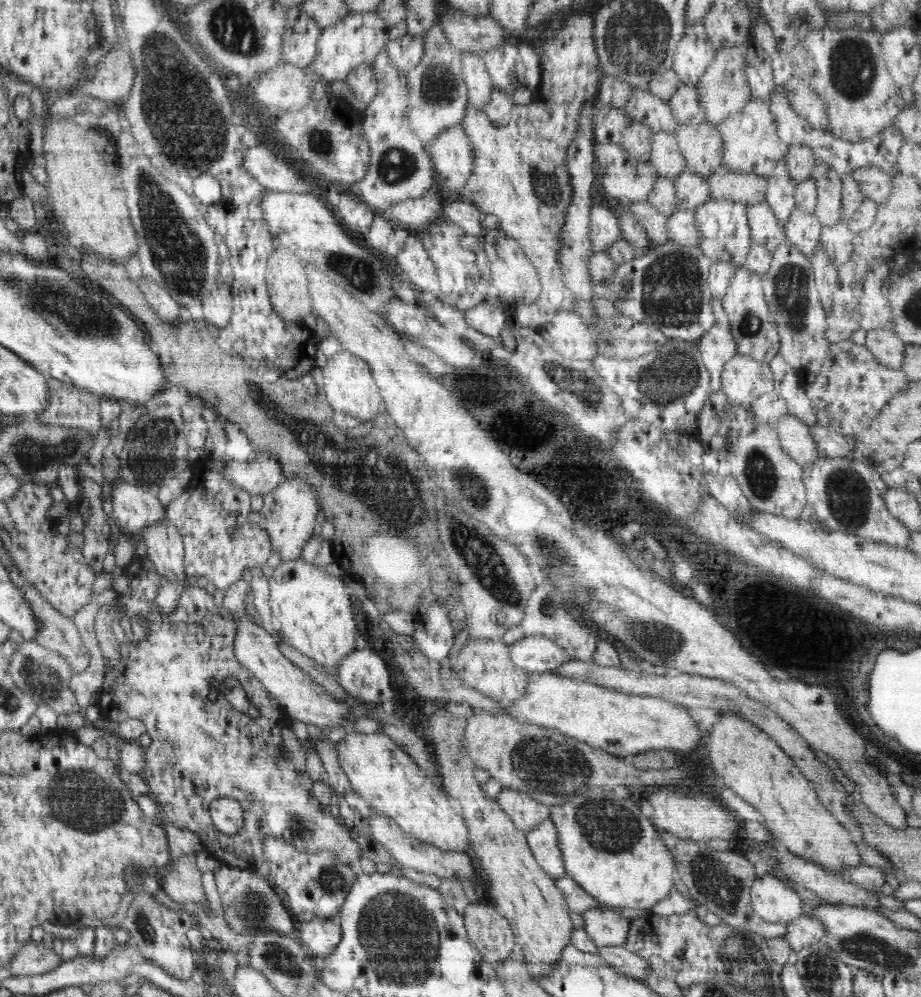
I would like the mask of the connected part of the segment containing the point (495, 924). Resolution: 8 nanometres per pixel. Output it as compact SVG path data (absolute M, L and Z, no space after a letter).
M468 904L462 915L469 941L472 942L473 945L482 953L486 962L493 965L501 963L502 961L505 961L515 949L517 949L515 937L508 919L498 914L495 907Z

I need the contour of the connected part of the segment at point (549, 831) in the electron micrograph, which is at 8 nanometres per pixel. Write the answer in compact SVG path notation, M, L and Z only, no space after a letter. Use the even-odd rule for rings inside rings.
M550 818L525 833L525 837L541 870L553 879L566 875L562 853L557 845L556 825Z

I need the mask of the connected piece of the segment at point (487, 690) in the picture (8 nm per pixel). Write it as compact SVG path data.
M468 639L458 656L450 660L456 676L485 695L495 695L502 701L516 702L527 694L531 674L518 667L510 659L510 646L501 640Z

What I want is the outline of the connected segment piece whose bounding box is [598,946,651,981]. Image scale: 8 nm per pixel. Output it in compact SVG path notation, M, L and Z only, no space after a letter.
M602 946L598 948L598 952L620 974L642 981L642 978L651 973L648 960L630 952L625 946Z

